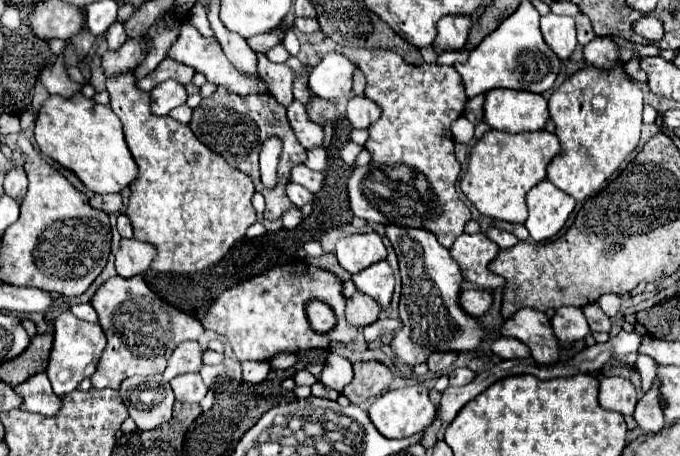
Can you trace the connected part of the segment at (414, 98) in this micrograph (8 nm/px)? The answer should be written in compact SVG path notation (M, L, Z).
M338 47L336 51L362 69L362 73L366 75L364 95L382 107L382 117L368 129L370 139L364 145L364 149L372 155L372 161L366 167L356 167L348 181L348 199L352 213L380 225L426 229L436 235L442 247L450 249L456 237L464 233L464 225L472 219L470 209L458 199L458 193L454 189L460 175L460 163L454 155L454 137L450 125L464 115L464 109L468 105L468 95L458 71L454 67L428 63L414 67L388 49Z

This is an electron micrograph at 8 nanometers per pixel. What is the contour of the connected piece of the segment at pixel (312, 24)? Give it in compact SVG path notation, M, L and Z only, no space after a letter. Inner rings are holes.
M296 17L294 19L294 27L300 29L302 33L314 33L320 25L316 19L310 19L310 17Z

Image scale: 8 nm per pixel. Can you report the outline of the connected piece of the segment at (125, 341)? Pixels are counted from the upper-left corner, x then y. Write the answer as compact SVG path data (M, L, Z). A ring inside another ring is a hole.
M142 275L130 279L108 279L96 289L90 305L96 309L98 323L108 339L96 373L90 377L96 389L118 389L120 383L132 375L164 373L172 351L184 341L198 341L204 331L200 321L164 303L156 293L152 293Z

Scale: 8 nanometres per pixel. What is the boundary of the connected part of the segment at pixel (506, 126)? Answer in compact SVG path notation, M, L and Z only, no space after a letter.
M492 89L486 93L484 121L492 129L508 133L542 131L548 119L548 103L538 93L514 89Z

